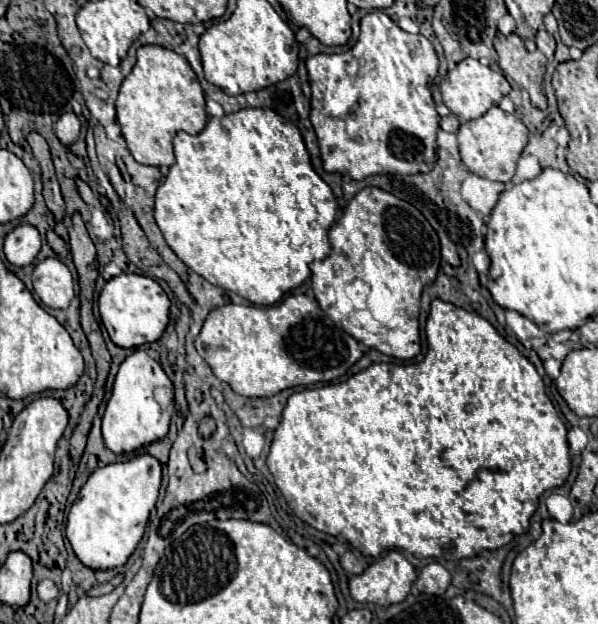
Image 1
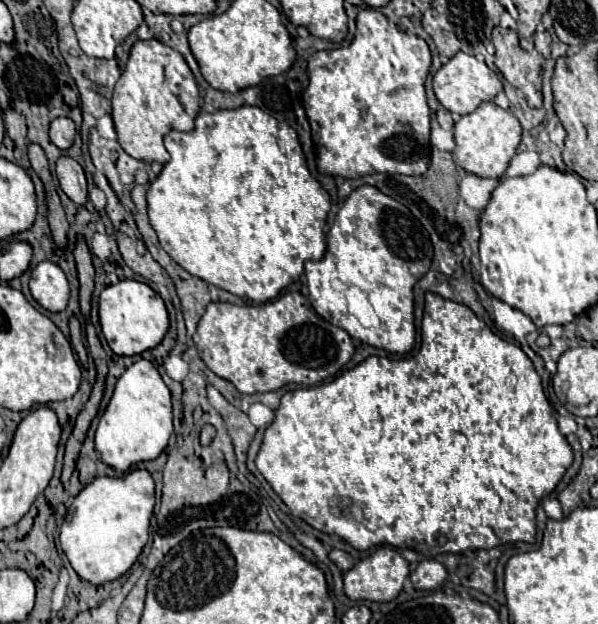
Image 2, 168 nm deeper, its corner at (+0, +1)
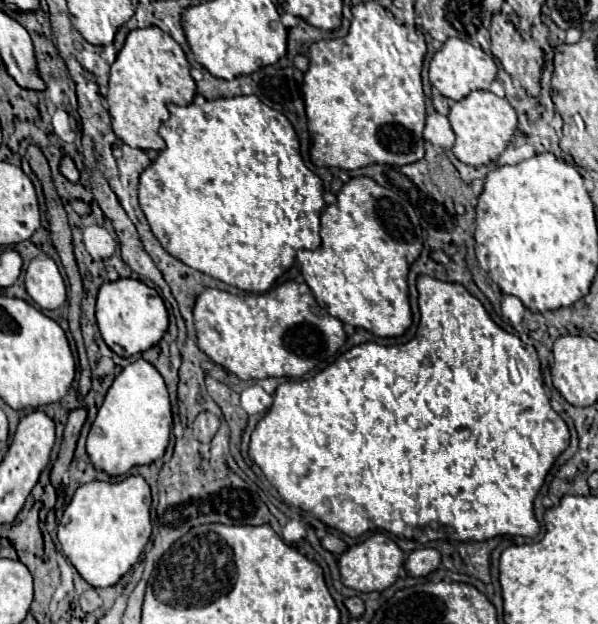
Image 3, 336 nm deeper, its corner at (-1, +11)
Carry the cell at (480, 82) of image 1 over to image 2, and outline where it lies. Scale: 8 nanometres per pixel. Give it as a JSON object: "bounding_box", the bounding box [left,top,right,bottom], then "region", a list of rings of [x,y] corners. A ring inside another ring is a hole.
{"bounding_box":[433,52,503,116],"region":[[[459,52],[433,76],[433,90],[439,102],[449,112],[465,116],[471,114],[481,102],[491,102],[503,90],[503,82],[485,62],[479,62],[475,56]]]}

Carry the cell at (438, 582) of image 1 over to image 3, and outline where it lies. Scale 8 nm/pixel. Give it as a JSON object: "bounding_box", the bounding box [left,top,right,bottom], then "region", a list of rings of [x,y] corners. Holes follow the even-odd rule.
{"bounding_box":[404,548,440,576],"region":[[[420,548],[410,552],[404,562],[404,568],[410,576],[428,576],[440,566],[440,552],[434,548]]]}

